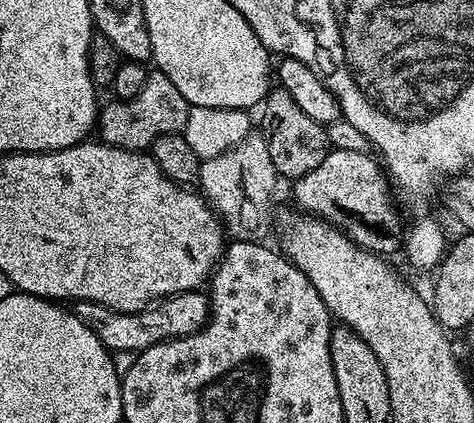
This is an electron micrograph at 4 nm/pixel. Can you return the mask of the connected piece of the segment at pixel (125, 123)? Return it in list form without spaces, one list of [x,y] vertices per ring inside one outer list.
[[[159,71],[149,72],[146,79],[146,87],[134,95],[134,99],[122,101],[112,99],[108,106],[101,108],[98,113],[99,140],[106,145],[113,145],[119,149],[147,150],[162,135],[171,133],[183,134],[188,118],[189,103],[166,79],[166,75]]]

